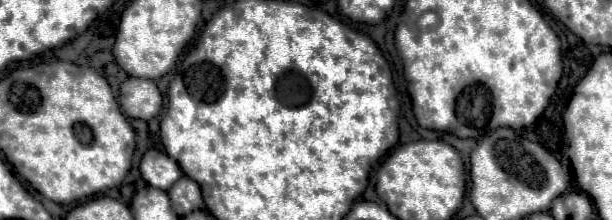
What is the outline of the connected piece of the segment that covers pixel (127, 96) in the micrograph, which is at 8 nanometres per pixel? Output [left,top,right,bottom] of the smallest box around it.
[120,78,162,120]

